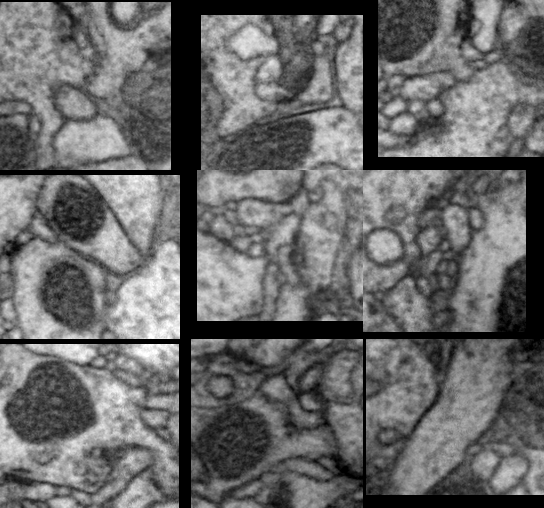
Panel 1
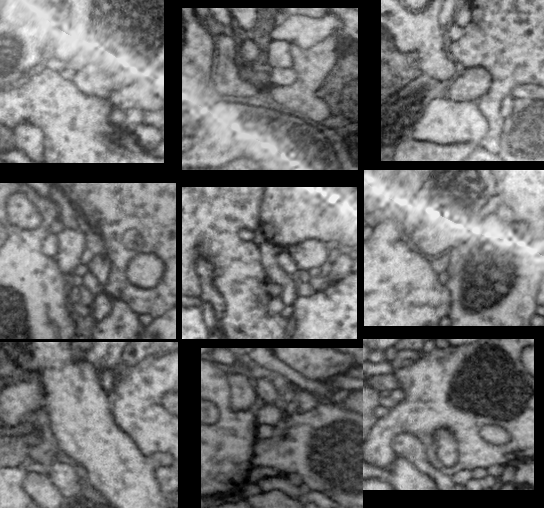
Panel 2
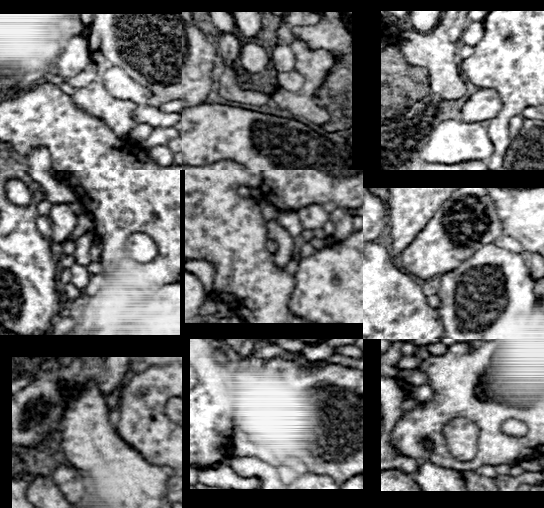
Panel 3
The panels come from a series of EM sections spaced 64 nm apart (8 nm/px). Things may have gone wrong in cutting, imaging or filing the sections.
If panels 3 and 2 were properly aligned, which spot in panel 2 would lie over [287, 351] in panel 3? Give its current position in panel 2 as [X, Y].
[307, 384]

